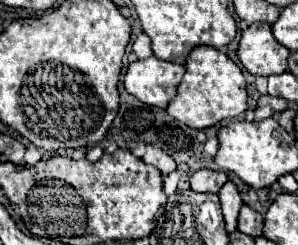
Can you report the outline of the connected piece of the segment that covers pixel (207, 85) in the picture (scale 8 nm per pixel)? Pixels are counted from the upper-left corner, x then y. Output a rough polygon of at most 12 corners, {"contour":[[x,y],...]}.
{"contour":[[199,45],[167,113],[195,129],[247,109],[243,71]]}

